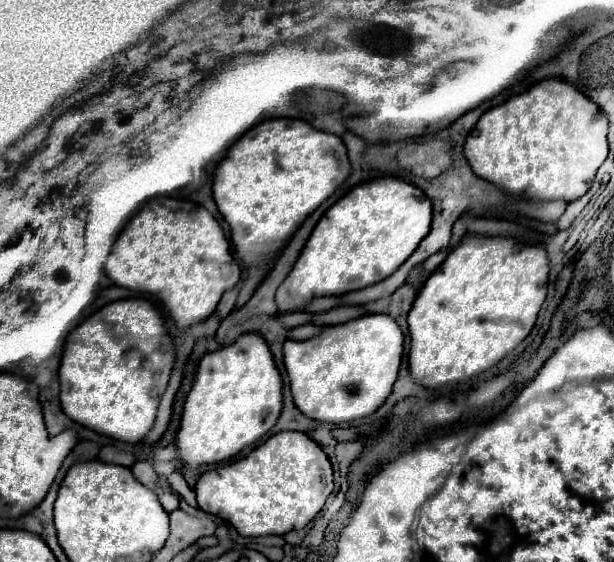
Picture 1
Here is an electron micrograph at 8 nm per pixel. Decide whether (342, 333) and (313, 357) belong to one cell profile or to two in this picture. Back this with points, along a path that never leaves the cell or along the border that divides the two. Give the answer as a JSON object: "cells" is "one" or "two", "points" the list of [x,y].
{"cells":"one","points":[[322,345]]}

